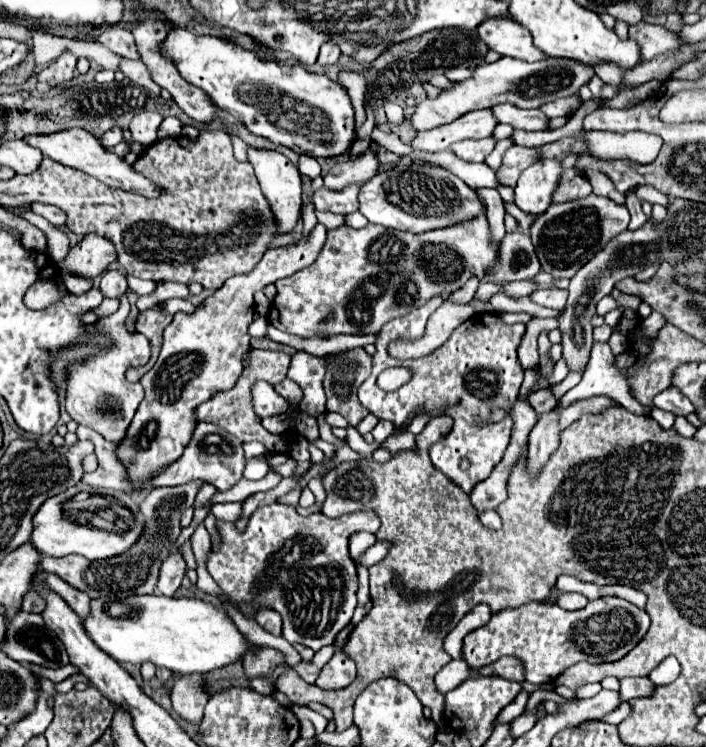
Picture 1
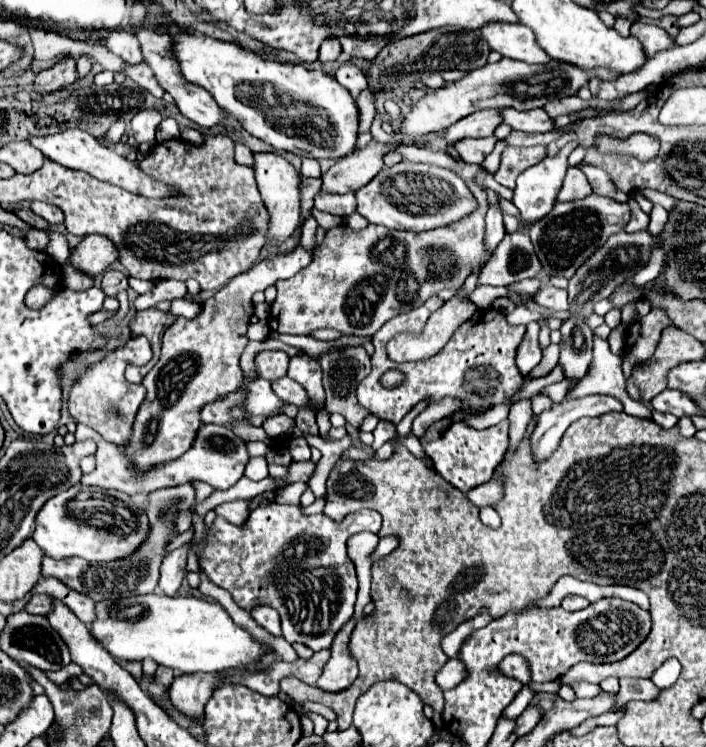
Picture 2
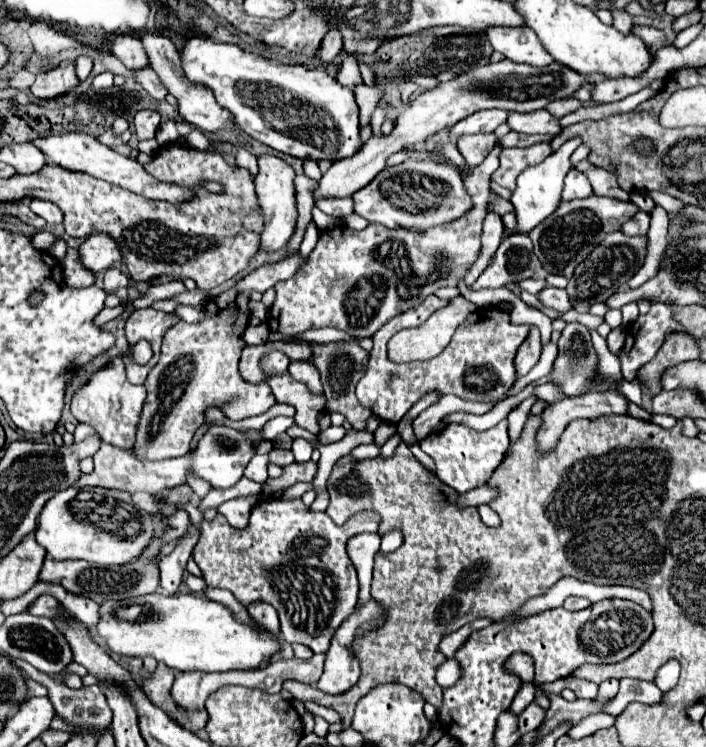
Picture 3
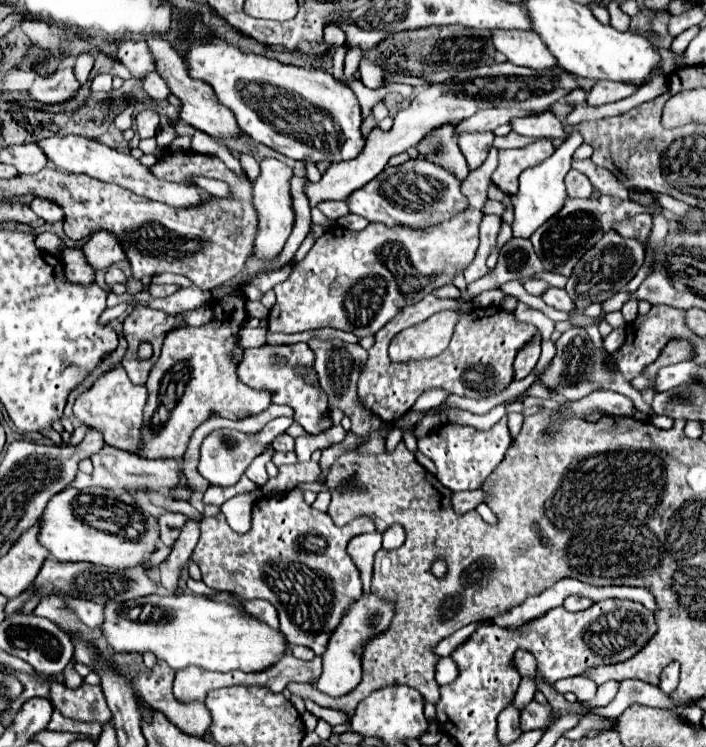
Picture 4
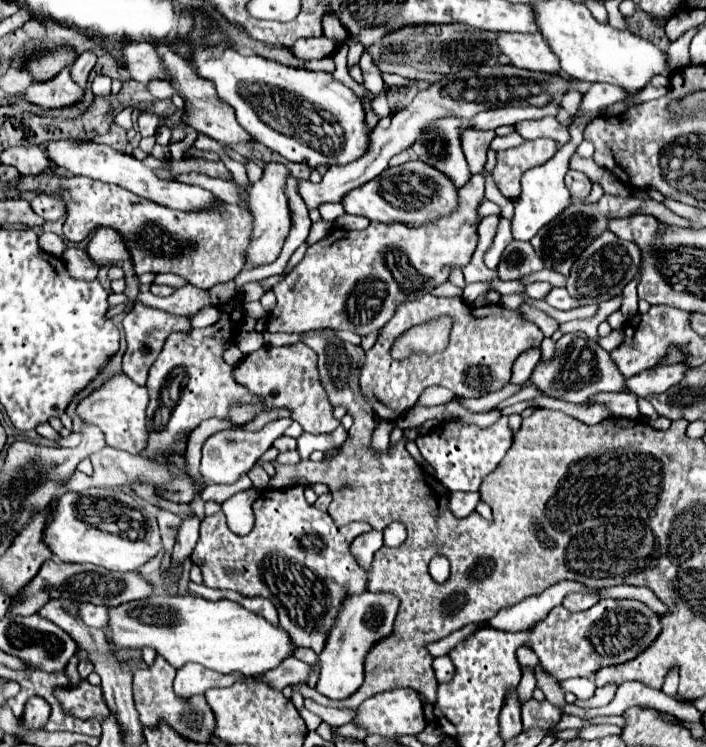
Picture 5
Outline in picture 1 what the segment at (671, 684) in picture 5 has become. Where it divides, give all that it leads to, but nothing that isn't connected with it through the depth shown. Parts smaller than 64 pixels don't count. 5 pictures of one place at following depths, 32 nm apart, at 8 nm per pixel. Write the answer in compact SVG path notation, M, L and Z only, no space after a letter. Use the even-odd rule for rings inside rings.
M666 658L660 662L658 668L652 670L650 674L650 680L656 684L656 686L664 686L664 684L672 684L680 674L680 664L676 658Z

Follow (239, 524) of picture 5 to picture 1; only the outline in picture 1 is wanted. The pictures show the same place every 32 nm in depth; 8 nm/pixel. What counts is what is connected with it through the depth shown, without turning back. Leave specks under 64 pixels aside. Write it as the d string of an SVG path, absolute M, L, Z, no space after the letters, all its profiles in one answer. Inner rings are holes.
M232 502L232 504L216 504L212 506L212 514L218 520L226 520L226 522L236 522L242 516L242 502Z

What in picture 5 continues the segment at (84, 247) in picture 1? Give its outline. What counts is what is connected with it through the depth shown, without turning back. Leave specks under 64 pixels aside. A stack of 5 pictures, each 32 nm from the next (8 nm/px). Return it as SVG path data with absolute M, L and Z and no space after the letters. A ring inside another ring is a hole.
M98 228L96 236L88 242L86 250L98 266L130 260L130 252L124 244L124 238L114 228Z

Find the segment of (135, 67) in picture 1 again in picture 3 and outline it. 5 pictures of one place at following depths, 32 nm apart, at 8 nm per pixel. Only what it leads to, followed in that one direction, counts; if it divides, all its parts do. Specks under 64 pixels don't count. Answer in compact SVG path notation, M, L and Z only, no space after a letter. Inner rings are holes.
M152 68L138 70L138 72L134 72L132 76L134 76L134 80L138 80L138 82L142 84L142 88L144 88L152 98L156 98L156 100L164 100L164 98L166 98L168 90L160 84L160 80L158 80L158 76L156 76L156 72L154 72Z

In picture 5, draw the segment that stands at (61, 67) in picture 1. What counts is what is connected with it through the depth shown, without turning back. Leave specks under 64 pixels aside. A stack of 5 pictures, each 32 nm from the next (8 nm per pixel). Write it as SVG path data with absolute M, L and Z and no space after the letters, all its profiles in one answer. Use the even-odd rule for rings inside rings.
M68 68L62 70L54 80L48 80L46 84L32 82L26 88L26 92L20 94L20 98L44 110L62 110L62 108L74 106L82 102L82 96L84 96L84 90L72 82Z

